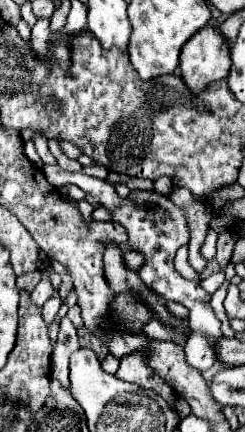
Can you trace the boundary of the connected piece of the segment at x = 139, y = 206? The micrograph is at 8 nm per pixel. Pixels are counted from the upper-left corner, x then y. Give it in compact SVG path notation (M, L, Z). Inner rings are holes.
M43 165L41 167L43 175L47 177L47 181L53 187L63 187L63 185L77 185L79 189L83 189L87 195L93 195L103 207L107 207L113 215L113 221L119 221L127 233L129 233L129 245L145 255L145 263L139 271L139 277L145 281L145 285L149 289L153 289L157 295L165 297L165 301L175 301L181 303L189 309L189 327L191 327L191 337L187 339L183 351L185 351L185 361L189 367L197 369L197 371L207 371L213 363L217 363L217 353L211 345L211 339L205 337L223 337L221 333L221 321L215 317L209 299L211 295L195 281L187 281L183 279L175 267L173 267L173 257L175 251L189 243L189 229L185 223L185 213L181 207L177 207L167 195L159 195L155 191L133 191L127 199L121 199L115 191L113 185L109 185L107 181L89 177L85 173L69 173L65 169L61 169L59 165Z

